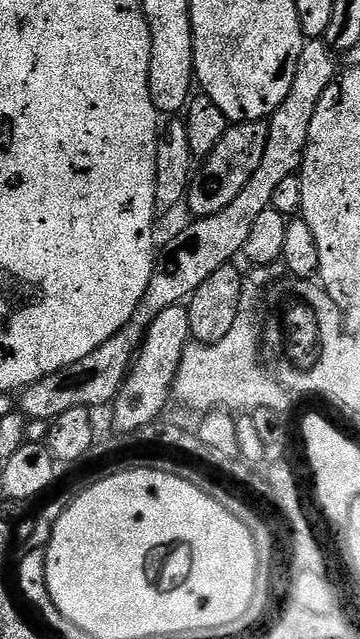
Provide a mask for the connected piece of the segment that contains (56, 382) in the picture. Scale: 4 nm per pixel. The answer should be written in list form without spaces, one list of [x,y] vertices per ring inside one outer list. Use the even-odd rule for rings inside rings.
[[[326,39],[307,40],[301,50],[301,58],[297,58],[297,74],[293,74],[293,86],[289,86],[289,94],[285,94],[285,102],[277,106],[277,110],[269,118],[269,142],[265,142],[265,155],[261,158],[261,166],[245,182],[245,190],[225,206],[218,214],[209,214],[192,219],[188,228],[183,228],[167,245],[162,245],[158,253],[153,278],[149,278],[149,286],[145,290],[145,298],[137,306],[133,318],[109,342],[97,346],[93,354],[81,358],[81,362],[73,362],[65,370],[57,374],[49,374],[29,387],[22,389],[17,400],[18,411],[28,421],[55,420],[65,410],[89,408],[98,410],[102,404],[110,405],[122,389],[128,372],[131,371],[133,359],[139,348],[135,339],[143,341],[147,328],[163,310],[186,301],[221,266],[232,263],[242,253],[245,241],[253,231],[253,222],[258,216],[271,207],[273,194],[279,183],[296,175],[303,167],[303,155],[307,149],[309,138],[309,122],[313,122],[313,114],[317,114],[317,102],[321,102],[321,94],[330,86],[337,75],[336,57],[328,46]]]

